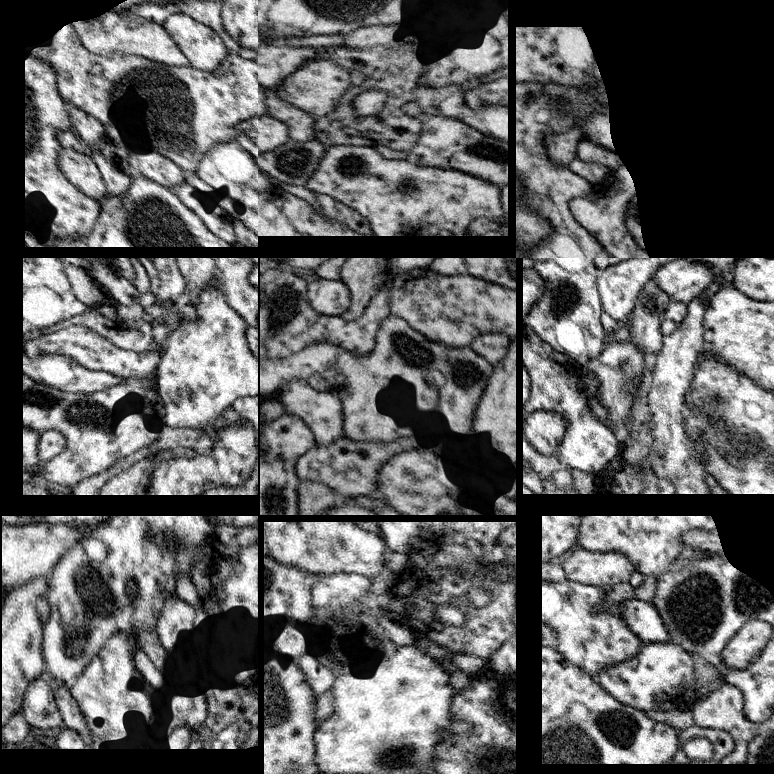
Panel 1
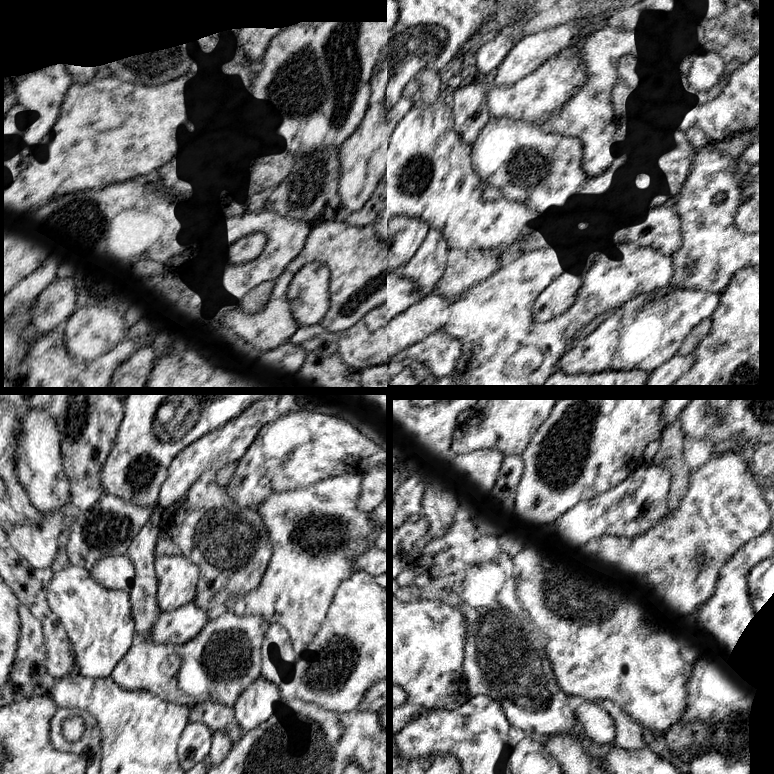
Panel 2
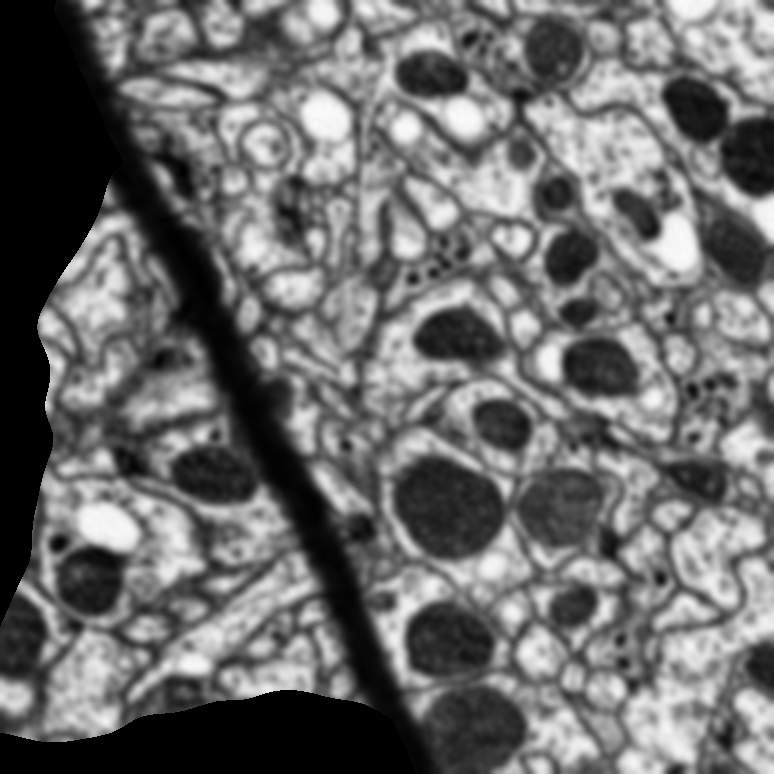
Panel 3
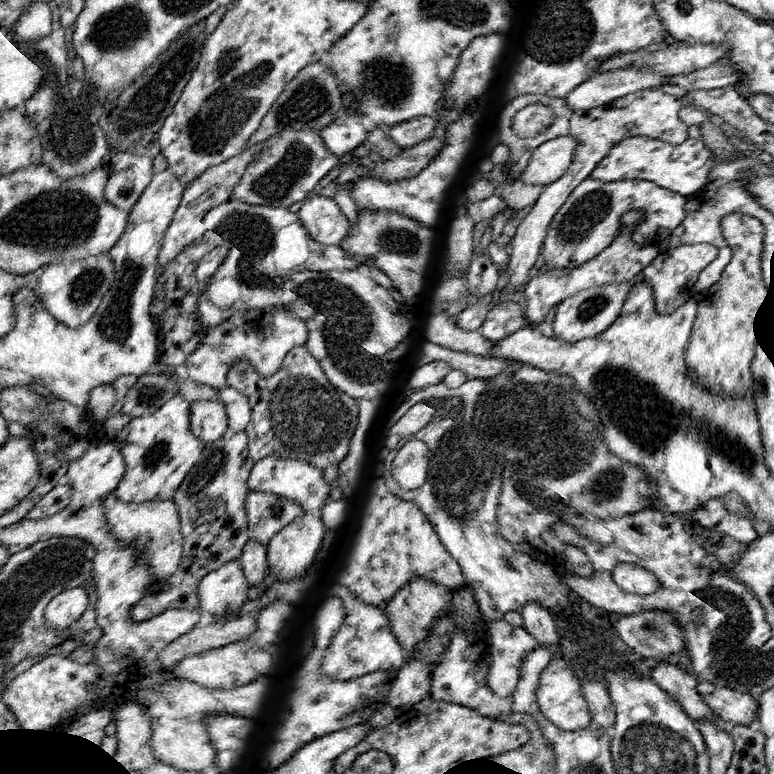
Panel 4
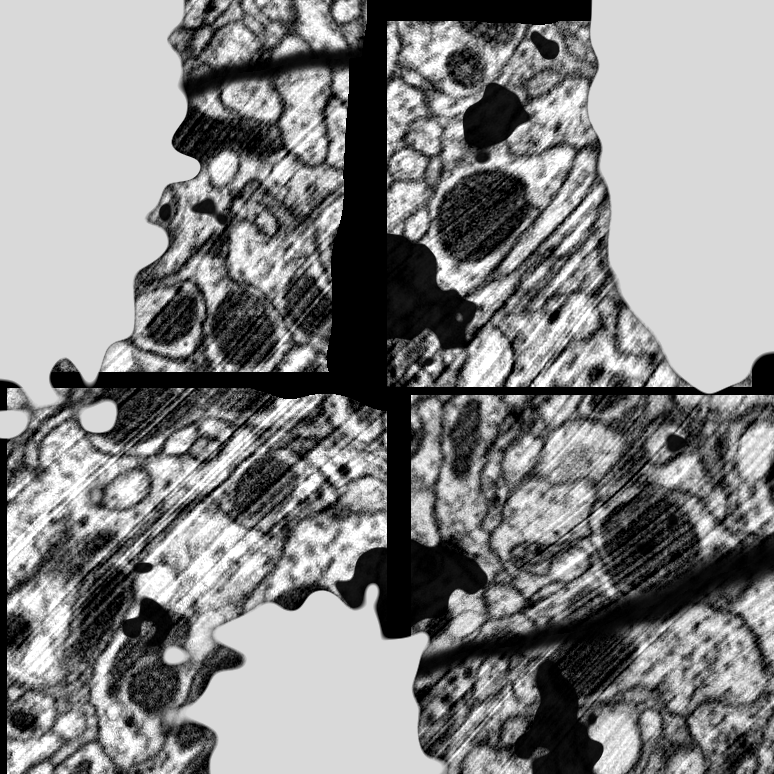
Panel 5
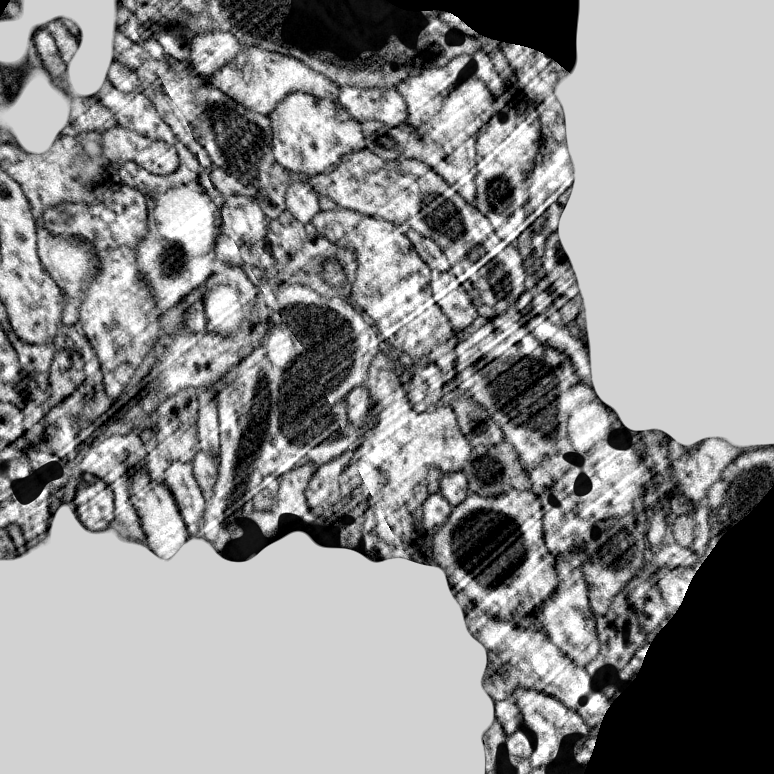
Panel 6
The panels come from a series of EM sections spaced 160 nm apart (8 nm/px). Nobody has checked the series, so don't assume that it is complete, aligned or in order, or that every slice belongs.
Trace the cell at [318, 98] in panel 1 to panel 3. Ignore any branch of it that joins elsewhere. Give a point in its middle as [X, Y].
[638, 478]

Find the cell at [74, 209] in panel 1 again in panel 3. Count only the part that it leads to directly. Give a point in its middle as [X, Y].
[666, 714]

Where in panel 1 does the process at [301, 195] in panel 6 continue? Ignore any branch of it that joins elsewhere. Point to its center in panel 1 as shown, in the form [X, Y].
[262, 133]

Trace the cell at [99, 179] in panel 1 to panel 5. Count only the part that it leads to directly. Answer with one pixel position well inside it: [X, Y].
[490, 679]

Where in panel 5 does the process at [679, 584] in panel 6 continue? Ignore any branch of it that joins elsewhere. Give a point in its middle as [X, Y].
[59, 504]

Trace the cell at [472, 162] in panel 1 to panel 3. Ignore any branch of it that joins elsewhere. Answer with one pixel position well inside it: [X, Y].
[451, 334]

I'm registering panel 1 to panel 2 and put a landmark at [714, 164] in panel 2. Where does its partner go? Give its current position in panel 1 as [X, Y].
[212, 546]

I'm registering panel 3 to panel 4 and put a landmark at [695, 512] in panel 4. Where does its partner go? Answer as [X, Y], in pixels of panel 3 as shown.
[122, 472]

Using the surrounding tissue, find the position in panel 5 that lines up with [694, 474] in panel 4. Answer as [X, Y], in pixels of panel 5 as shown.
[229, 167]

